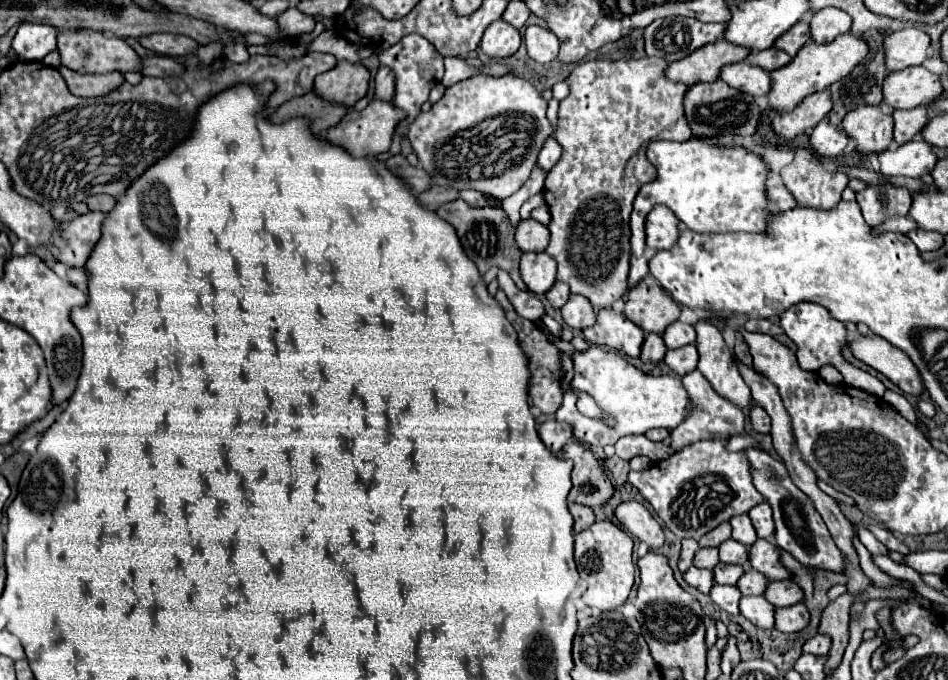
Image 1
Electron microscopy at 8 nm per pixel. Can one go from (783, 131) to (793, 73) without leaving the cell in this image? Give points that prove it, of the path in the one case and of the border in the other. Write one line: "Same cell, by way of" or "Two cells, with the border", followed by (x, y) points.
Two cells, with the border (774, 113), (791, 112), (799, 103), (801, 103), (803, 99), (805, 99), (805, 97), (808, 97), (813, 93), (818, 93), (819, 91), (828, 90)

